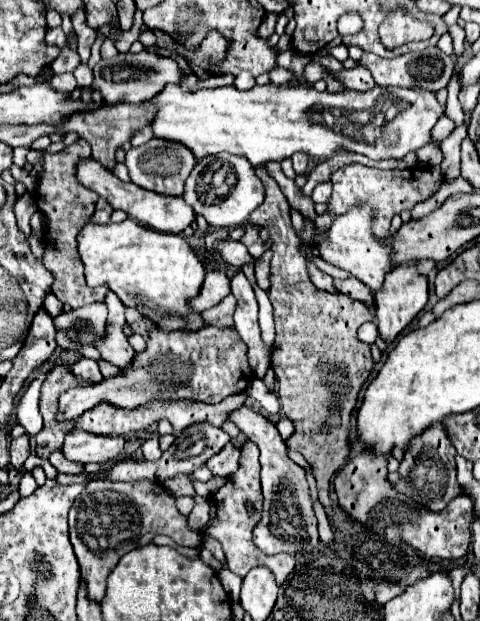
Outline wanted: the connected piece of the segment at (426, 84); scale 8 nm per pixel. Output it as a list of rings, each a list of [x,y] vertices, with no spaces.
[[[432,46],[432,48],[426,48],[422,52],[408,52],[408,54],[402,54],[402,56],[396,56],[392,60],[386,60],[386,58],[380,58],[376,54],[364,54],[360,58],[360,64],[366,66],[376,84],[378,86],[400,86],[400,88],[414,88],[418,86],[420,90],[440,90],[440,88],[446,88],[450,78],[452,78],[452,72],[454,72],[454,64],[456,64],[456,54],[448,56],[444,54],[438,46]]]

